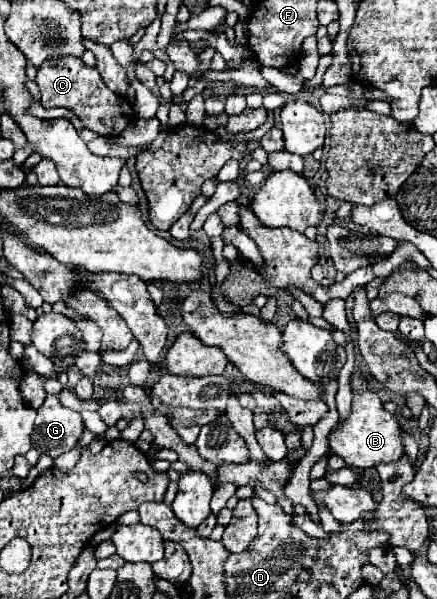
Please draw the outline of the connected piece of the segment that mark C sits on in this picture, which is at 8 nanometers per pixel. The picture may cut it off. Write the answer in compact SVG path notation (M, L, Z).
M59 57L47 59L37 69L37 85L41 91L41 105L49 107L65 107L71 109L85 125L85 129L101 135L101 137L117 137L121 131L135 119L133 105L107 89L97 67L85 67L79 57Z

